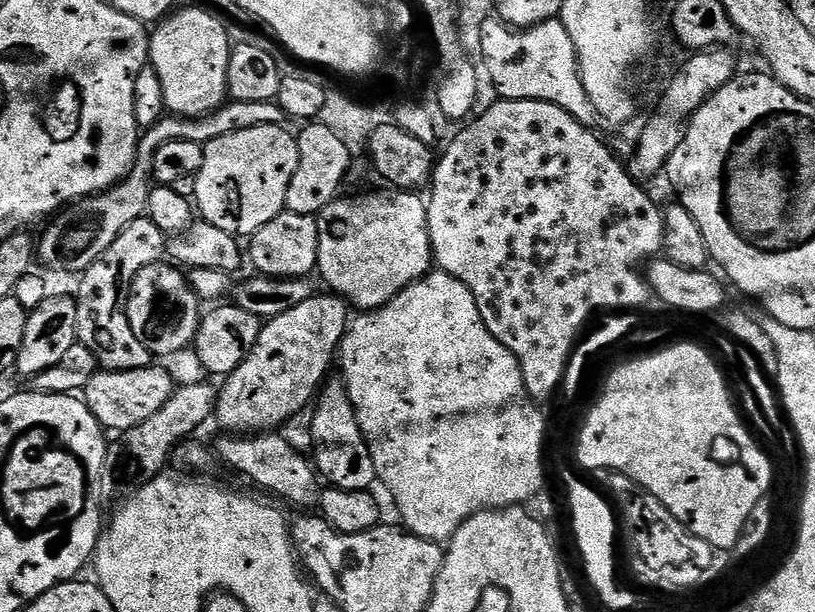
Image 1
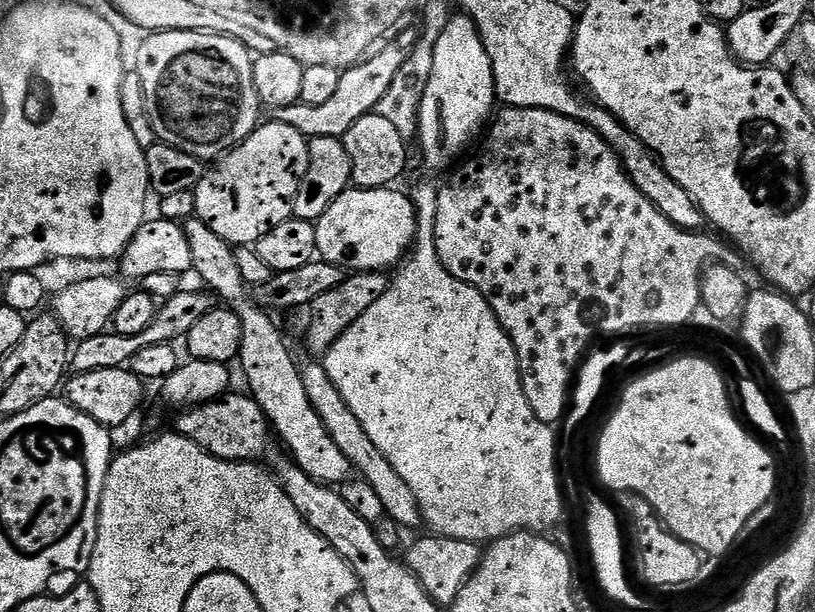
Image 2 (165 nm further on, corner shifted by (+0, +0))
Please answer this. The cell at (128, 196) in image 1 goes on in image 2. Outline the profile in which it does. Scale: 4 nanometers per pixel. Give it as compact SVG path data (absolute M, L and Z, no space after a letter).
M398 40L385 44L379 52L375 52L370 59L362 61L358 66L341 72L337 92L327 102L322 102L322 106L306 106L302 103L282 106L275 109L275 123L294 126L294 130L309 138L334 138L335 136L342 138L346 130L350 130L350 126L358 122L358 118L374 112L378 102L382 102L382 94L390 90L390 82L394 82L394 74L398 74L398 69L402 67L402 62L406 62L410 51L409 41Z

